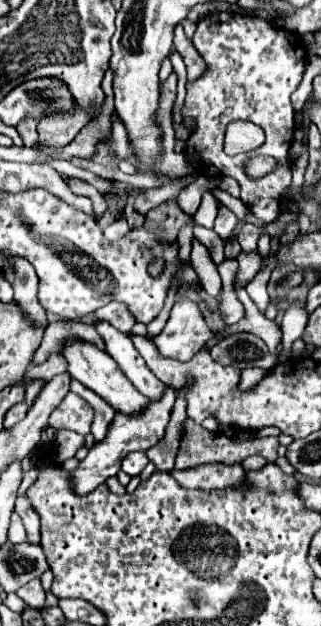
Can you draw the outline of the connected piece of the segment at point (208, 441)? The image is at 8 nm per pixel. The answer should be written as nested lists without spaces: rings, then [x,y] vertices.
[[[188,420],[186,422],[186,434],[180,442],[180,452],[176,456],[176,470],[188,470],[188,468],[196,468],[196,466],[202,466],[202,464],[240,464],[244,458],[248,458],[252,454],[260,454],[268,462],[276,462],[276,458],[278,458],[278,438],[270,436],[270,438],[238,440],[238,438],[228,438],[224,434],[208,432],[202,426]]]

